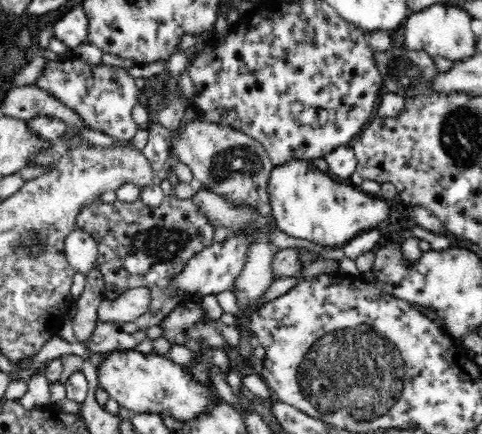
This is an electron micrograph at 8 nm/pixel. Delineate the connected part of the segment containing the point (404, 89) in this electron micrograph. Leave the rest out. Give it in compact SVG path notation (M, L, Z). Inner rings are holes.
M393 47L385 53L377 53L375 59L381 72L384 91L404 98L431 92L440 73L434 57L423 51L406 51L404 47Z

